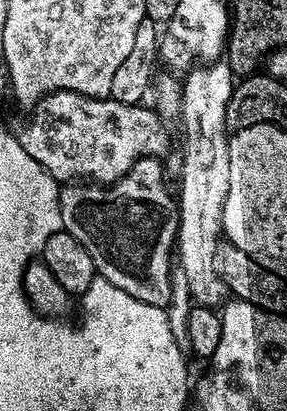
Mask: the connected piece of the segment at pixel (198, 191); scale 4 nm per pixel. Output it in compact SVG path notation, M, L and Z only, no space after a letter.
M214 60L209 64L198 64L185 71L182 85L182 154L180 153L180 179L182 187L176 190L178 203L178 241L176 260L188 276L191 299L199 306L218 308L227 301L228 291L224 280L218 275L218 248L223 241L222 213L224 200L228 200L228 156L230 155L231 131L226 125L226 108L236 85L236 75L229 61Z

